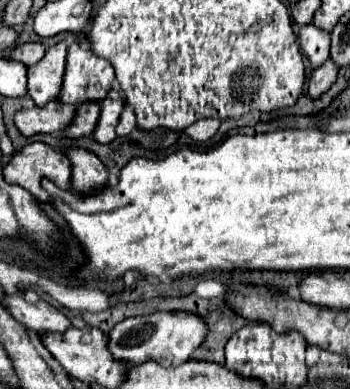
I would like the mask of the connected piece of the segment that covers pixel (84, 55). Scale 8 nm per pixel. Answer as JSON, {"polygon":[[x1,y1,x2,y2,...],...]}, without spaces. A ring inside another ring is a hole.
{"polygon":[[78,43,68,47,68,61,60,101,80,105,86,101,104,101,114,85,112,65,100,57,92,57]]}

